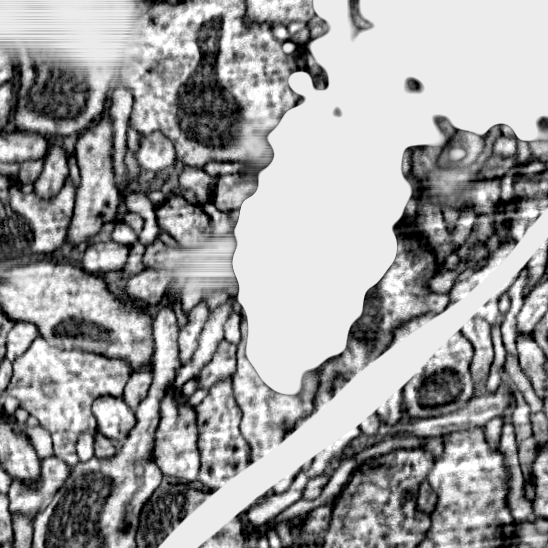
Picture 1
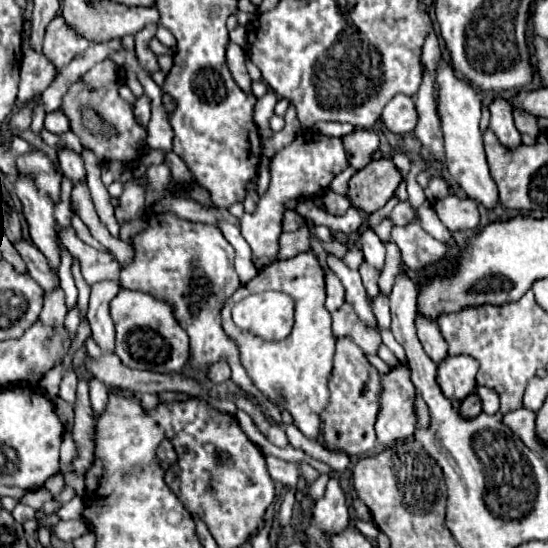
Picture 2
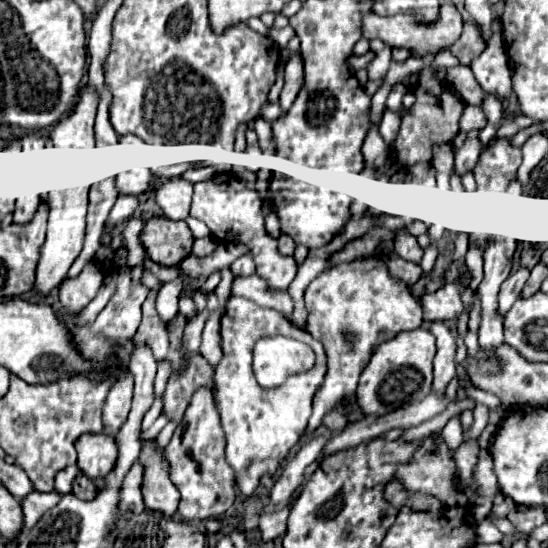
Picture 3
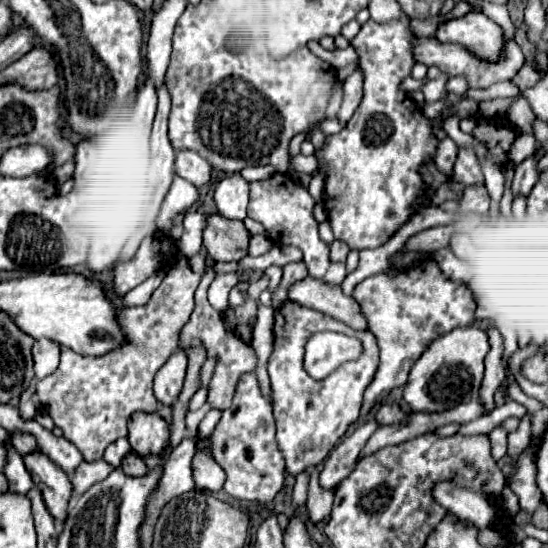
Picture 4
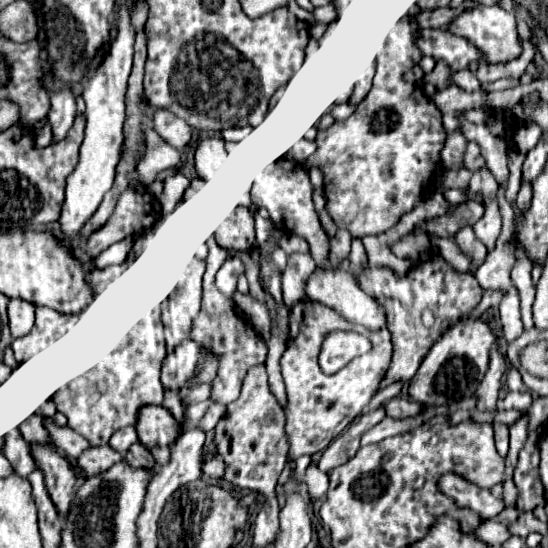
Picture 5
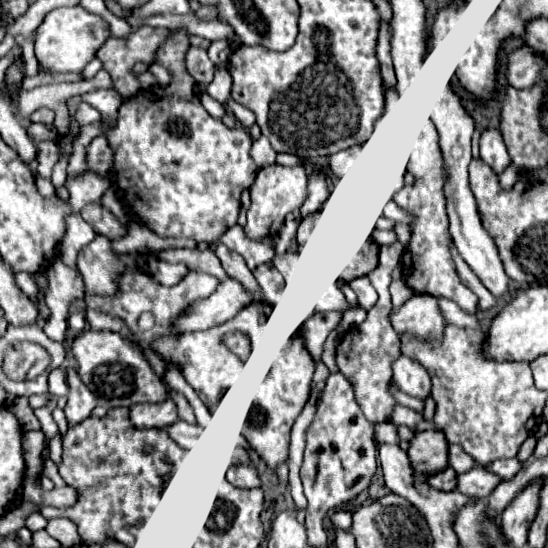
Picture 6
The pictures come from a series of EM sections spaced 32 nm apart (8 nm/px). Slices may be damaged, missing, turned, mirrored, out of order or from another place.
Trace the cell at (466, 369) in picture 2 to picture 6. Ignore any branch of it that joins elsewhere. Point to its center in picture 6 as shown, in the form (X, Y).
(427, 450)

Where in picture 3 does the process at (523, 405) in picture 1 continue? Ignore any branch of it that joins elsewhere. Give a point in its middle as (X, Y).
(481, 416)

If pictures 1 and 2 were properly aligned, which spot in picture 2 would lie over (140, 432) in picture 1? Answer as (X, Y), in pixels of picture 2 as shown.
(433, 390)

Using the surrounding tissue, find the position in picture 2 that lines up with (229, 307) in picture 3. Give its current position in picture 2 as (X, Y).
(313, 262)

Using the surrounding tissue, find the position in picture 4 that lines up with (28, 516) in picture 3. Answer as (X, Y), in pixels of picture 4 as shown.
(76, 487)

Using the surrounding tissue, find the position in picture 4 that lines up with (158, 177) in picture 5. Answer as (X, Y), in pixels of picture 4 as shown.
(181, 217)

